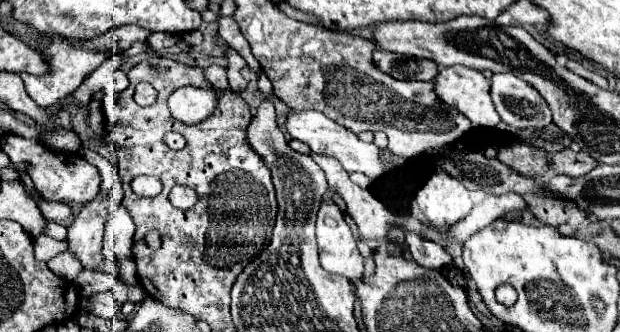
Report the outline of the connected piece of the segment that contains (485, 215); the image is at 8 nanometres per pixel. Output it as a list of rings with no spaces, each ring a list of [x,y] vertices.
[[[475,190],[470,192],[470,196],[473,202],[472,212],[462,222],[458,222],[450,228],[448,236],[452,238],[452,242],[464,242],[468,236],[472,236],[480,228],[488,226],[496,218],[500,218],[504,214],[512,216],[512,214],[524,212],[528,208],[524,198],[520,198],[518,194],[494,196],[492,193]]]

